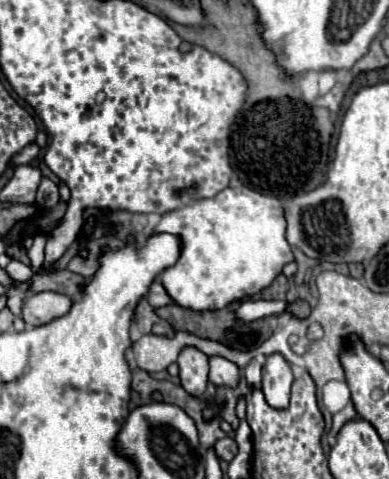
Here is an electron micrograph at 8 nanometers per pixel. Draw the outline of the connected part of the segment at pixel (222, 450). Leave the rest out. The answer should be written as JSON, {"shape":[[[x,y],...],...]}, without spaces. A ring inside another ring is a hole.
{"shape":[[[231,437],[219,439],[219,441],[213,445],[213,449],[215,449],[217,457],[223,459],[223,461],[231,461],[231,459],[237,455],[237,443],[235,443],[235,439],[231,439]]]}

